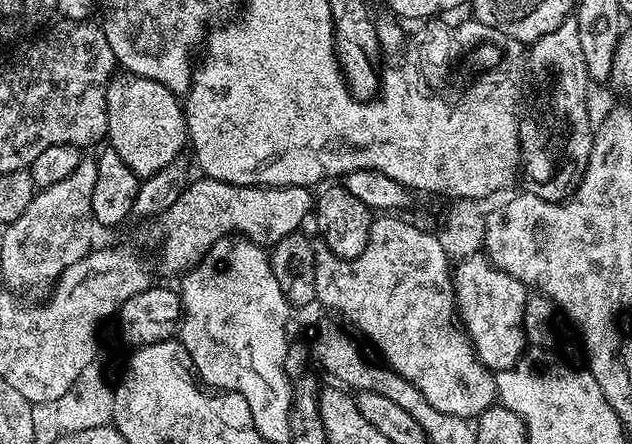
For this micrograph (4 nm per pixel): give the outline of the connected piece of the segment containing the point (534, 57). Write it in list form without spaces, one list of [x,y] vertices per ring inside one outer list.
[[[574,16],[565,19],[553,32],[541,36],[536,42],[530,43],[527,54],[527,66],[535,77],[535,82],[547,93],[551,106],[557,113],[563,114],[565,121],[571,125],[567,134],[567,159],[554,171],[555,178],[548,177],[547,183],[541,187],[544,198],[563,200],[579,189],[583,170],[591,159],[591,149],[595,147],[593,118],[587,111],[587,86],[589,79],[586,70],[584,53],[581,52],[578,36],[577,20]]]

